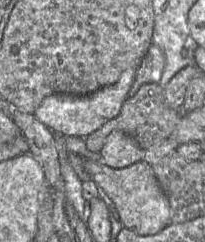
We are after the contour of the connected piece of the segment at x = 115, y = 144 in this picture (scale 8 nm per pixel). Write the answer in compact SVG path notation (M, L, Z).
M114 130L105 139L99 153L104 164L111 168L120 169L141 161L144 149L131 136L122 131Z

